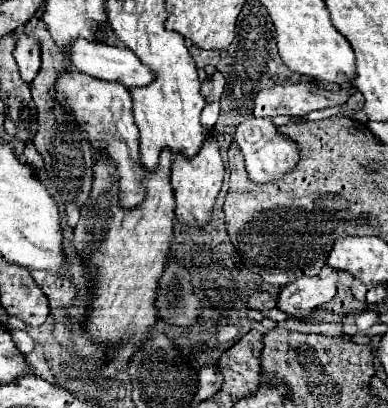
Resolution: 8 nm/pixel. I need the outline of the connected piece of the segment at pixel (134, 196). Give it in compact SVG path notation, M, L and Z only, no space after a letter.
M67 63L67 69L69 69L69 75L61 77L55 85L57 93L55 93L55 99L69 111L73 113L75 121L81 125L83 129L83 135L85 139L93 145L95 151L99 149L105 149L107 155L115 161L117 165L117 179L119 179L119 187L121 187L121 205L131 209L135 207L137 203L141 203L143 195L145 195L145 189L143 189L143 167L139 163L139 131L137 131L137 125L133 123L133 109L131 109L131 99L129 99L129 91L127 87L123 87L121 83L105 83L105 81L99 81L99 79L89 79L87 75L81 75L77 71L73 71L73 67L69 67Z

